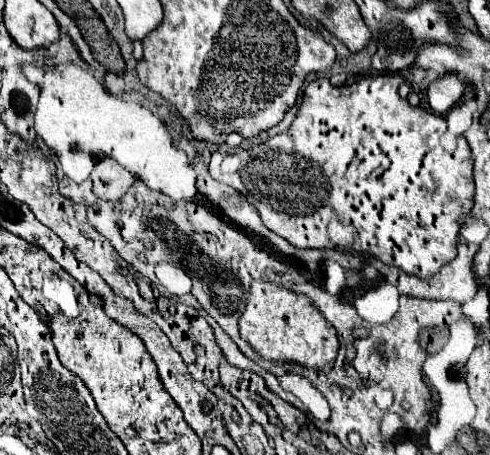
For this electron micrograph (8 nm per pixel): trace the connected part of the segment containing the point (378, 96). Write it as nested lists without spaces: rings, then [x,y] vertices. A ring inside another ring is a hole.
[[[377,75],[377,77],[363,77],[351,85],[341,85],[335,87],[329,83],[329,79],[315,79],[307,85],[305,93],[303,93],[303,103],[297,111],[295,121],[291,123],[291,127],[285,133],[279,133],[267,141],[261,141],[249,149],[241,149],[237,153],[221,153],[215,151],[211,155],[211,163],[209,163],[209,173],[213,179],[231,185],[233,189],[237,189],[243,197],[247,197],[247,201],[251,201],[255,205],[255,209],[259,211],[263,223],[267,229],[271,229],[273,233],[281,235],[283,239],[287,239],[291,245],[299,247],[299,249],[323,249],[323,247],[339,247],[339,249],[347,249],[347,251],[357,251],[357,253],[367,253],[373,255],[377,259],[381,259],[385,265],[393,265],[399,267],[401,271],[409,273],[409,275],[417,275],[421,279],[427,279],[429,275],[435,275],[445,263],[449,263],[449,259],[453,259],[453,255],[457,255],[457,235],[459,235],[459,225],[455,223],[455,219],[459,217],[461,209],[469,211],[473,207],[473,157],[467,145],[467,139],[463,135],[457,137],[457,149],[453,153],[447,153],[441,145],[439,145],[439,137],[447,131],[447,123],[443,117],[433,115],[429,111],[425,111],[423,107],[411,107],[403,97],[399,97],[397,89],[405,79],[399,75]],[[455,191],[457,193],[457,201],[449,201],[447,193]]]

